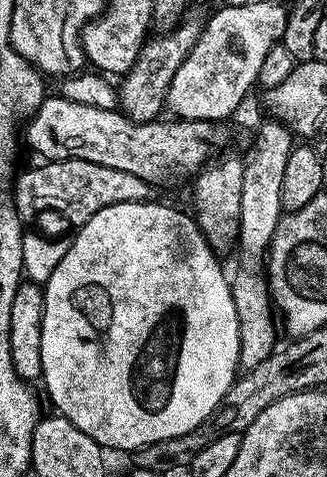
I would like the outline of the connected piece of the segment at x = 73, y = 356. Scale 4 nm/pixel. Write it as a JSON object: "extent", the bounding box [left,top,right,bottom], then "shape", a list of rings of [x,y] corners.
{"extent":[42,200,240,452],"shape":[[[145,200],[143,202],[127,202],[126,204],[112,204],[110,207],[102,208],[101,211],[94,213],[90,220],[86,221],[84,226],[79,227],[75,231],[74,237],[68,244],[66,256],[62,256],[62,260],[58,260],[58,268],[54,268],[54,272],[50,276],[48,282],[43,283],[44,288],[44,311],[42,312],[42,383],[48,389],[48,398],[57,406],[59,413],[66,420],[70,420],[70,424],[74,424],[82,432],[86,432],[86,436],[90,436],[101,448],[112,450],[129,450],[135,452],[141,450],[143,446],[149,446],[155,442],[162,440],[170,440],[174,436],[182,436],[186,432],[190,432],[194,428],[198,428],[198,424],[202,424],[202,420],[206,420],[218,408],[218,404],[226,396],[226,392],[232,383],[238,377],[240,365],[240,325],[238,324],[238,312],[234,308],[234,296],[232,295],[232,283],[229,275],[224,275],[224,270],[220,267],[217,251],[213,250],[211,244],[204,239],[204,233],[197,226],[195,217],[191,213],[183,214],[180,210],[175,210],[172,206],[163,206],[160,202],[152,202],[153,200]]]}

